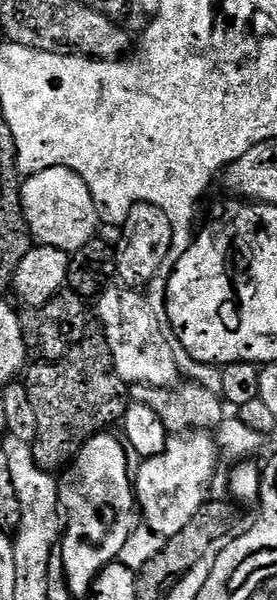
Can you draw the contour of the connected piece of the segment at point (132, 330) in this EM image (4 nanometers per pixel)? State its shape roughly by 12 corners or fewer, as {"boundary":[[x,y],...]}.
{"boundary":[[115,285],[96,298],[114,371],[168,387],[176,359],[147,295]]}

